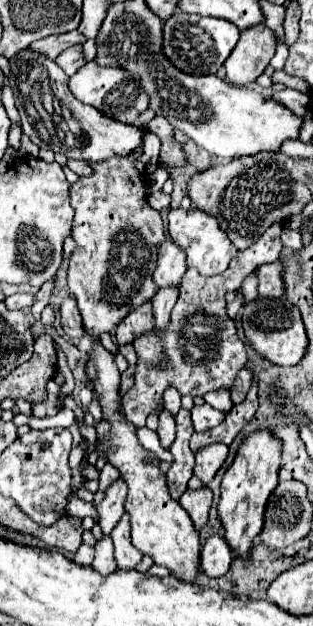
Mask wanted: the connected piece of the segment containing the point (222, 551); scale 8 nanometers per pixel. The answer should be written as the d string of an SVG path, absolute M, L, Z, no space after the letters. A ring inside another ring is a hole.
M214 533L212 537L206 539L204 547L202 547L202 571L208 577L222 577L228 569L230 563L234 559L230 545L226 543L226 539L222 537L222 533Z

